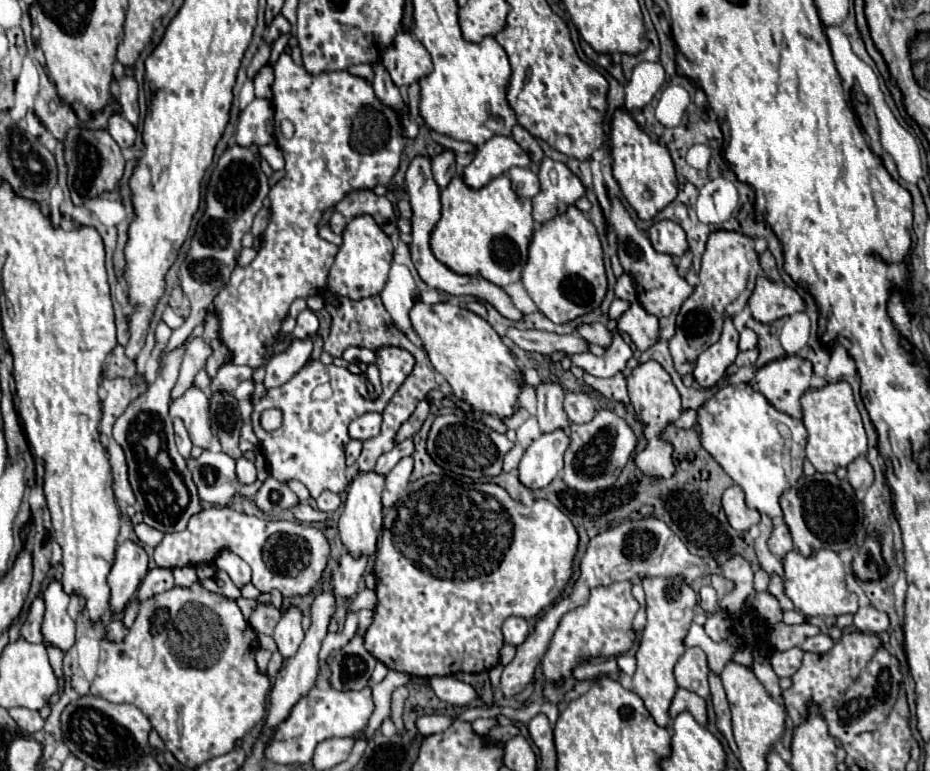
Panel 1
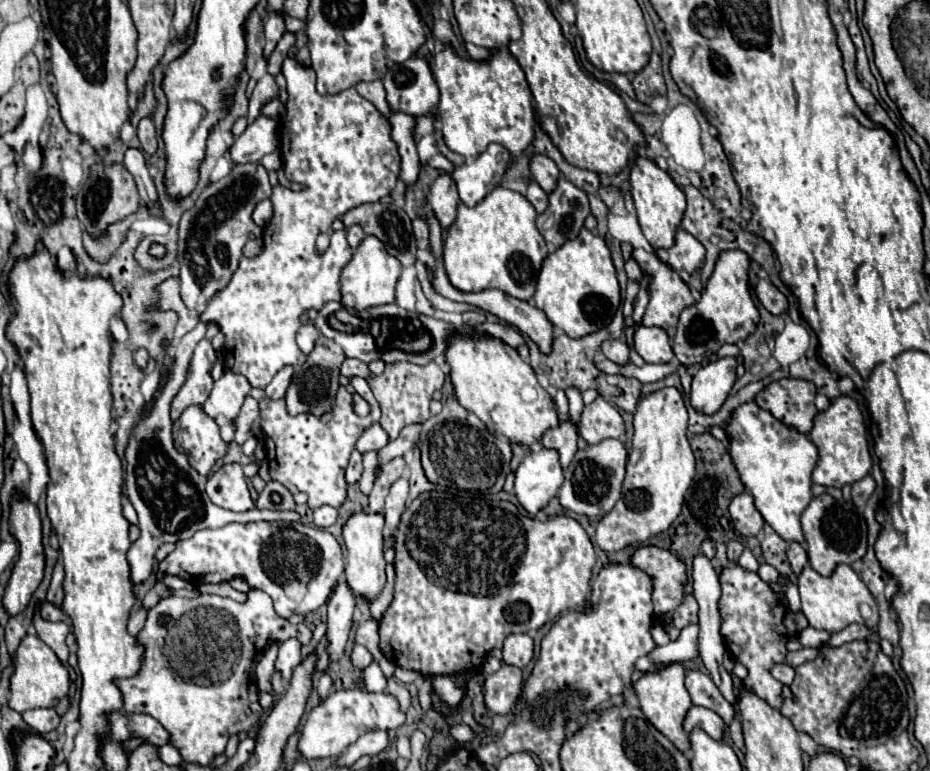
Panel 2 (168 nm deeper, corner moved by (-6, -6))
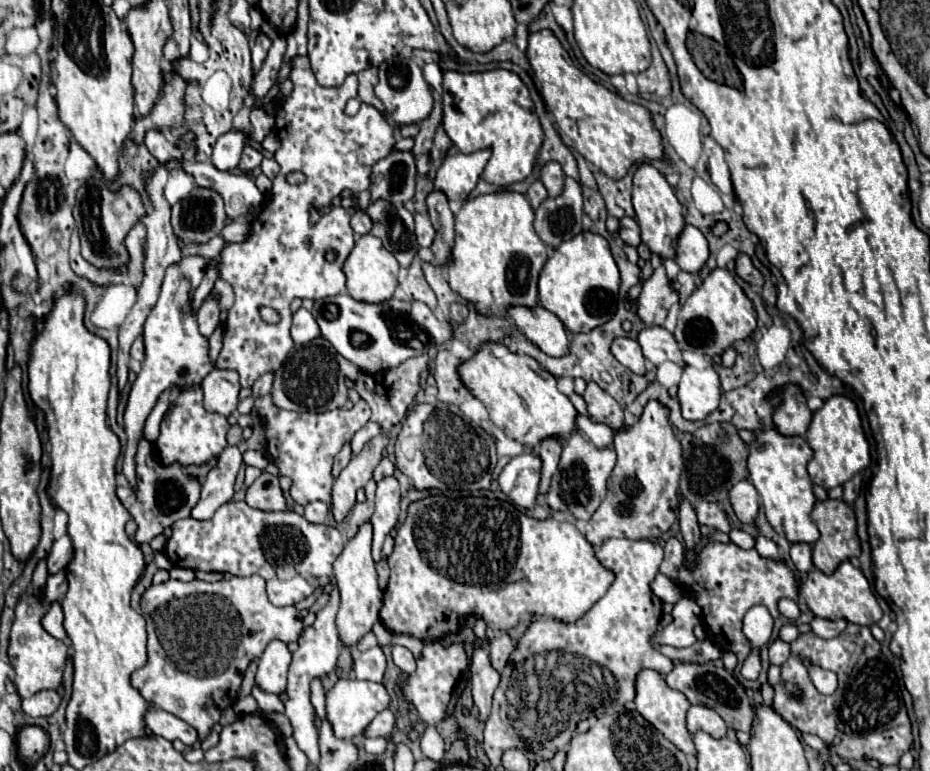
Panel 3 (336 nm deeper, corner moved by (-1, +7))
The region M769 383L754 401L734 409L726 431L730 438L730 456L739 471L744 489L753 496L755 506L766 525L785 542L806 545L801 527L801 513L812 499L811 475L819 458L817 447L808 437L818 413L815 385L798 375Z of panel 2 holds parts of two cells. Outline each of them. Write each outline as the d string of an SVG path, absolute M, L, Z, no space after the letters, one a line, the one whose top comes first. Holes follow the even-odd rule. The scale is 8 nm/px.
M798 375L793 377L779 377L772 384L769 383L756 394L754 401L785 426L808 435L818 413L815 407L818 392L810 381L800 379Z
M755 401L744 402L734 409L726 431L730 438L730 456L739 471L741 482L753 496L766 525L771 526L785 542L797 542L805 546L800 519L812 499L811 472L819 458L815 444L808 435L785 426Z

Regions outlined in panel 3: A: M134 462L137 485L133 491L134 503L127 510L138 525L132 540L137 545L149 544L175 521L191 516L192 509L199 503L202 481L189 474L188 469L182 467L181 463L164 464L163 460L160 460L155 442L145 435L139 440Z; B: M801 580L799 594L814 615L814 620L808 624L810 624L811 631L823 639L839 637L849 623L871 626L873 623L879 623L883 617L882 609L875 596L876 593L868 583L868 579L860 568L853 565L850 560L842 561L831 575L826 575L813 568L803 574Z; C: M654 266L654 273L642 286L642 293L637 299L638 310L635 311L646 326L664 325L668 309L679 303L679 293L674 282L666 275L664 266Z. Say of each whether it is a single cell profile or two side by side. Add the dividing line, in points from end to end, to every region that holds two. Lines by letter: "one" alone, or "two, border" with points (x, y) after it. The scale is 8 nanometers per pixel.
A: one
B: two, border (814, 616), (828, 619), (845, 618), (849, 622)
C: one

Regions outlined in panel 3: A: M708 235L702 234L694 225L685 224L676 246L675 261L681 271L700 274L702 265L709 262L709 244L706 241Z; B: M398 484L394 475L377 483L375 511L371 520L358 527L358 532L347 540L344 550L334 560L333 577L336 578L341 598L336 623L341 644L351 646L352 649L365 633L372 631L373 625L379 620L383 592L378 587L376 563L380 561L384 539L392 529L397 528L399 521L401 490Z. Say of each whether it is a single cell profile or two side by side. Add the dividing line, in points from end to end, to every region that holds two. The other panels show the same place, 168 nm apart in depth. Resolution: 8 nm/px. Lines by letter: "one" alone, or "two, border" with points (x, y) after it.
A: one
B: two, border (371, 520), (371, 554), (376, 562)

